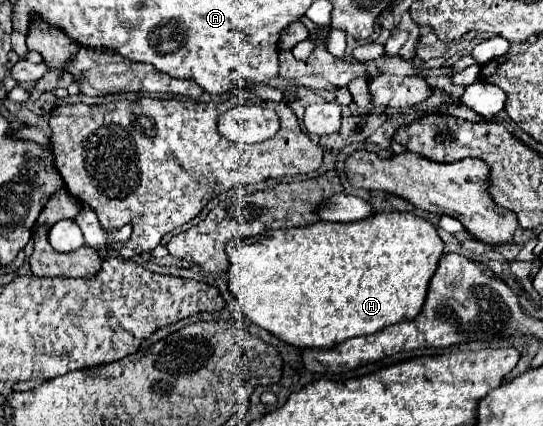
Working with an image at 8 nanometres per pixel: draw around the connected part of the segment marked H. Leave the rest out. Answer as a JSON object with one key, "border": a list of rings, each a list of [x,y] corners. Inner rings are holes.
{"border":[[[374,213],[366,219],[354,221],[354,223],[328,223],[328,221],[318,221],[306,227],[292,227],[292,229],[276,229],[269,230],[260,237],[238,240],[231,239],[226,244],[226,253],[230,259],[230,269],[228,269],[228,277],[230,277],[230,289],[234,293],[234,297],[238,301],[239,307],[244,315],[258,327],[270,331],[272,335],[276,335],[278,339],[300,347],[300,349],[308,349],[308,347],[320,347],[320,349],[330,349],[350,337],[362,337],[362,335],[372,335],[382,327],[400,323],[400,321],[412,321],[426,299],[426,291],[428,291],[428,283],[434,275],[434,271],[438,269],[438,259],[444,255],[444,243],[436,231],[436,227],[420,217],[420,215],[412,215],[412,213]]]}

